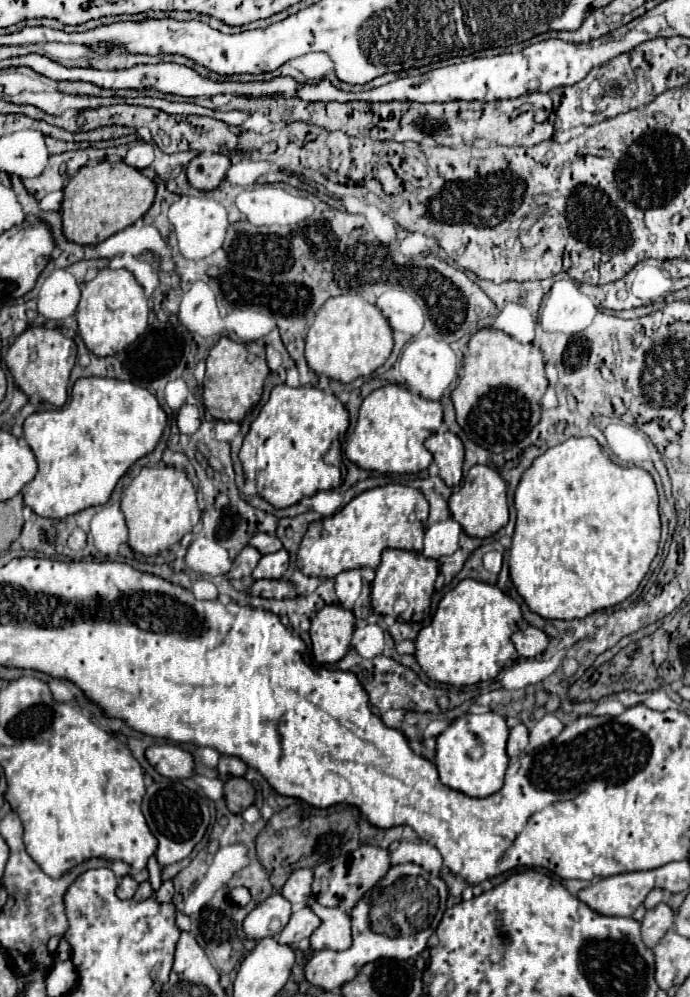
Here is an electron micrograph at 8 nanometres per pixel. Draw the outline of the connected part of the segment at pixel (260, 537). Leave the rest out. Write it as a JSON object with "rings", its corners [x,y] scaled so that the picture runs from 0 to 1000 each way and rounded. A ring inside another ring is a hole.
{"rings":[[[371,535],[365,541],[362,541],[362,547],[371,549],[380,557],[386,555],[397,555],[403,551],[409,551],[409,545],[400,537],[388,537],[388,535]]]}

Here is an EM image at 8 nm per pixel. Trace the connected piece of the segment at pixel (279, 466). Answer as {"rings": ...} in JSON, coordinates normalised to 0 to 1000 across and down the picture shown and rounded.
{"rings":[[[406,384],[394,390],[388,404],[377,410],[374,418],[362,426],[359,436],[354,438],[354,446],[348,450],[354,476],[359,482],[371,486],[374,494],[400,511],[420,509],[432,505],[438,498],[449,498],[467,490],[487,490],[497,484],[496,474],[491,468],[475,466],[470,462],[470,456],[475,454],[484,440],[490,440],[493,436],[499,438],[501,430],[504,430],[504,412],[484,394],[467,392],[461,388],[426,390],[417,388],[414,384]]]}

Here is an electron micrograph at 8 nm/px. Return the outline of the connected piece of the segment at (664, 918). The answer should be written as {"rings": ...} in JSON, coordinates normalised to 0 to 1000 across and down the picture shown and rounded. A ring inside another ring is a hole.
{"rings":[[[957,906],[948,912],[936,914],[936,920],[930,924],[930,942],[936,948],[948,950],[959,938],[977,928],[977,914],[968,906]]]}

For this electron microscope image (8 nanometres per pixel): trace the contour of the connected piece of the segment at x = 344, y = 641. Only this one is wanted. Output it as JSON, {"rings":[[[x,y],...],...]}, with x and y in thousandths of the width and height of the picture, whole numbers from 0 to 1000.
{"rings":[[[472,607],[458,615],[449,629],[452,655],[461,665],[487,665],[504,651],[513,633],[513,617],[496,607]]]}

